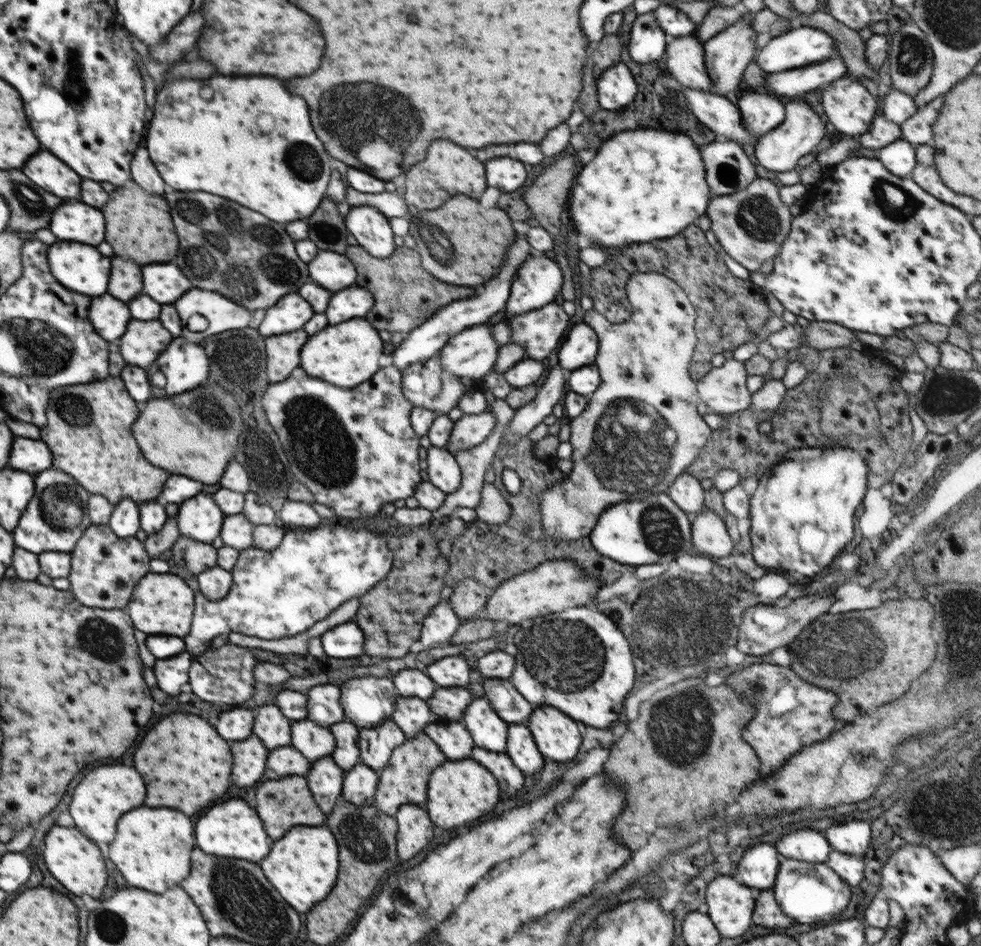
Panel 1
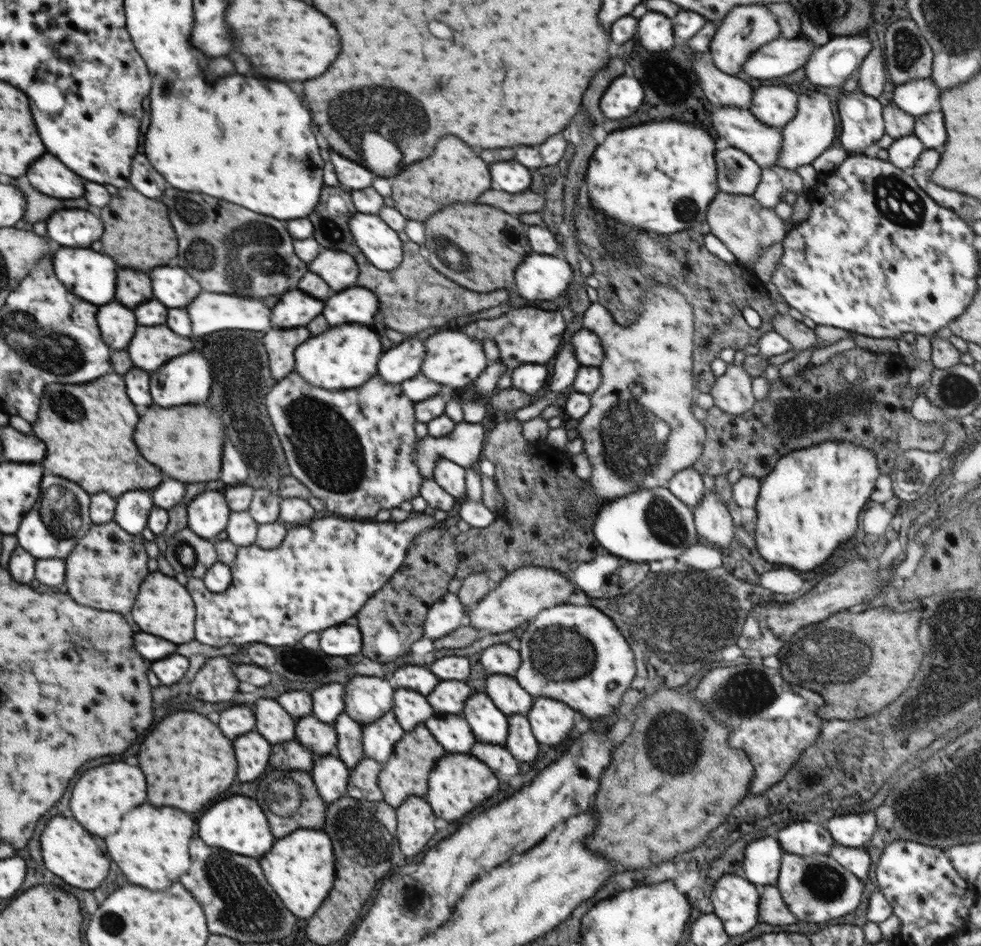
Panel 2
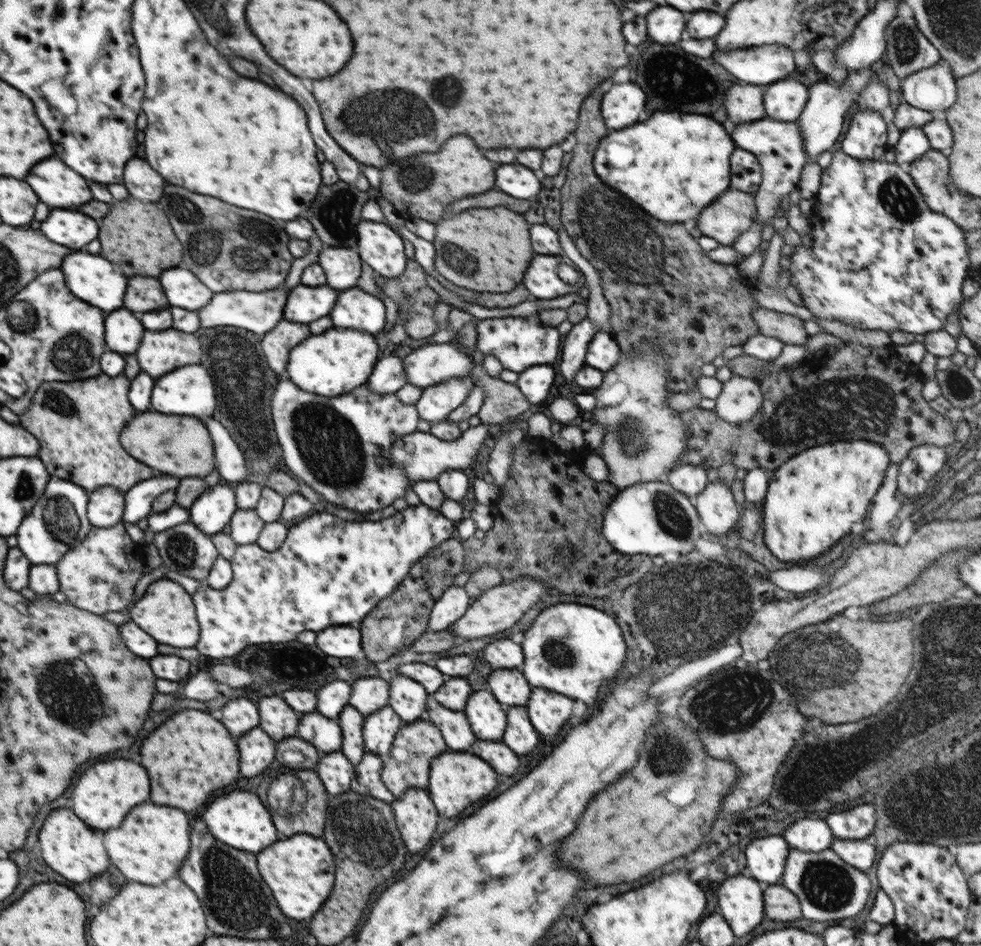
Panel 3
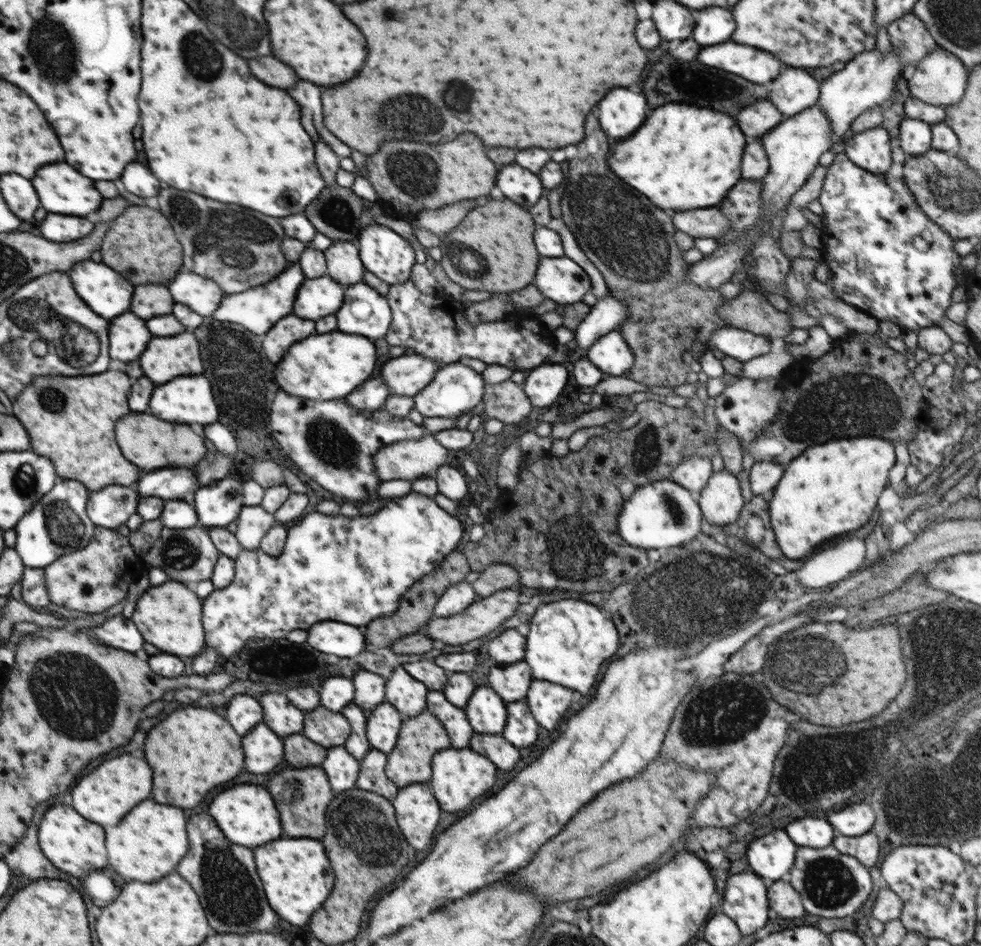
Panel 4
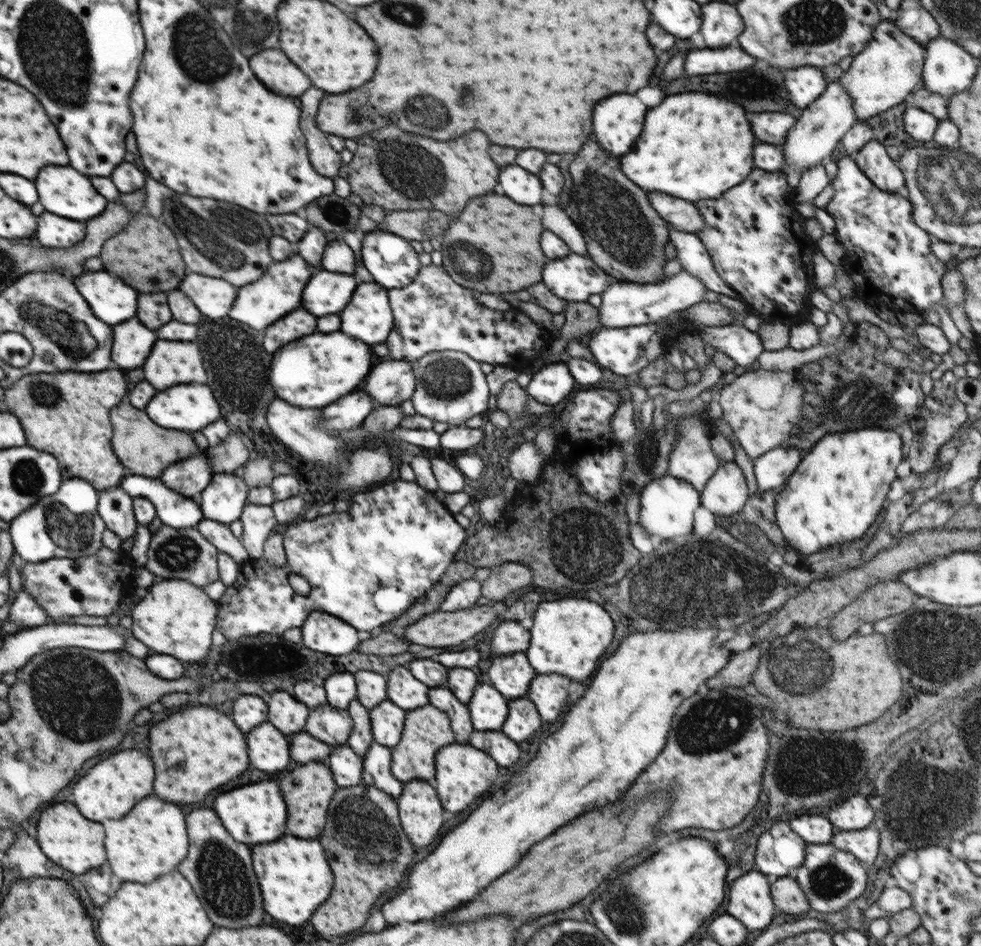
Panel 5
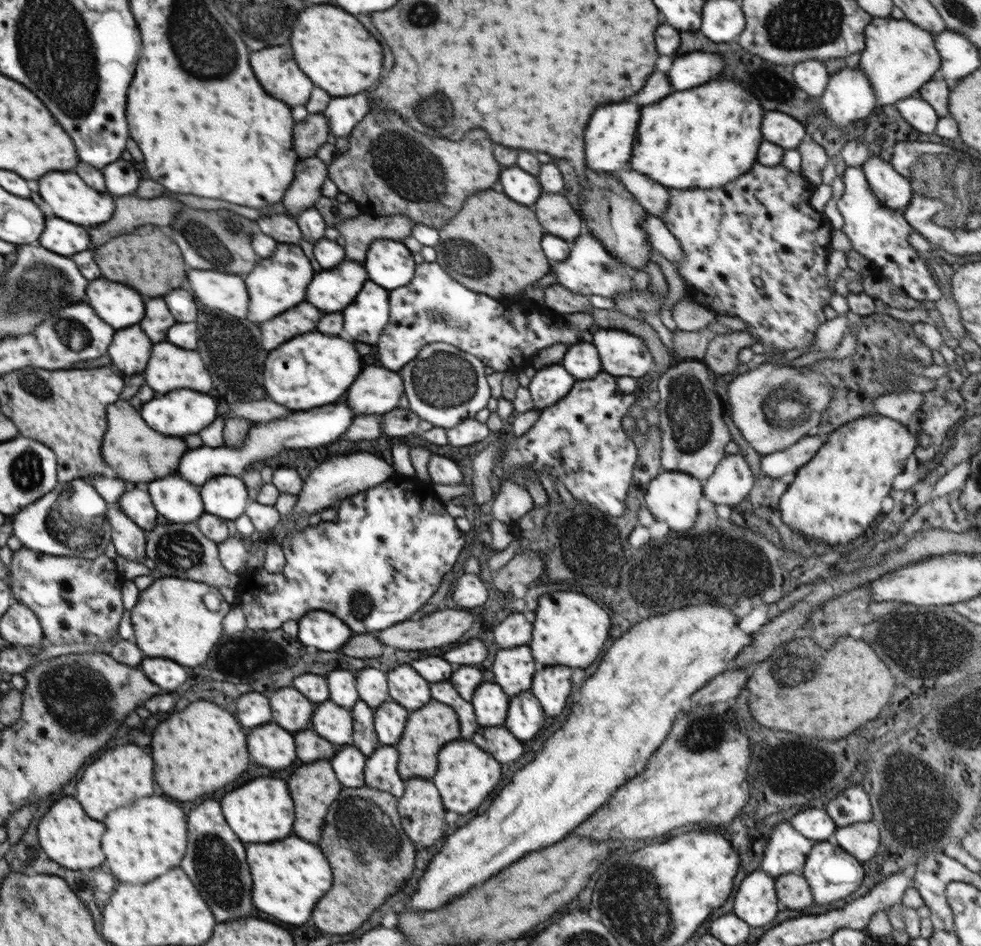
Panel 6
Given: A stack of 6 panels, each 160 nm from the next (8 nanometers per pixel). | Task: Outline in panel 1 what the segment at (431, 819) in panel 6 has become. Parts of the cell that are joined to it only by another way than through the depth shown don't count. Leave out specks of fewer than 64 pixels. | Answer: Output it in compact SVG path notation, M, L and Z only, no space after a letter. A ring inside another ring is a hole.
M408 803L395 814L397 853L402 860L414 858L434 838L434 824L423 806Z

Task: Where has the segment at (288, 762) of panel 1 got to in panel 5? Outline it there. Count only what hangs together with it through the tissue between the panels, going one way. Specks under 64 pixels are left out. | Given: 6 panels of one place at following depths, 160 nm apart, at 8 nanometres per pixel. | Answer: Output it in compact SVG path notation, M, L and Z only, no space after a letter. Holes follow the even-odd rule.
M308 732L294 734L290 738L290 754L292 763L302 765L308 762L325 762L330 756L333 746L314 738Z

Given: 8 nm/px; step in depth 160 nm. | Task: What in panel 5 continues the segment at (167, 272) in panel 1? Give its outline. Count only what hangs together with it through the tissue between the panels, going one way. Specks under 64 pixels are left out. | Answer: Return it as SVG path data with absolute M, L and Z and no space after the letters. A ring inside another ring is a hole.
M188 274L180 284L180 290L192 298L198 310L210 318L224 318L234 305L237 286L223 278Z

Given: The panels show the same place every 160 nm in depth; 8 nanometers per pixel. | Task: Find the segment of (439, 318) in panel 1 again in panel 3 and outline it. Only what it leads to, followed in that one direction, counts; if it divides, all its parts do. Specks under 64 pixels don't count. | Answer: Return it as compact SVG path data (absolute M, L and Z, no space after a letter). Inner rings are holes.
M396 353L388 357L382 356L382 360L378 360L378 364L375 366L367 384L372 392L395 393L407 383L403 359L398 357Z

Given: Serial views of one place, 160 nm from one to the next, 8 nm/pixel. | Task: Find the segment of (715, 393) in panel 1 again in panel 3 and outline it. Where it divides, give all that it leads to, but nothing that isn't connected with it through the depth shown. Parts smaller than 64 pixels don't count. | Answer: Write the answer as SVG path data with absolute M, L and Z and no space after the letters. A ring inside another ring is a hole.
M733 374L715 400L713 409L722 420L732 425L748 422L762 408L761 385L756 379Z

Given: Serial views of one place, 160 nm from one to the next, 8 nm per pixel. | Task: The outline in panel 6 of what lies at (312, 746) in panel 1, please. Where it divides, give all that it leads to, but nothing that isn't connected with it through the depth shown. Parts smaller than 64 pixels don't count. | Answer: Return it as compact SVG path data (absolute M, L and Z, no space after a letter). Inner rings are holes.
M328 699L319 703L312 718L312 728L322 738L334 746L352 745L353 722L352 713L343 706Z

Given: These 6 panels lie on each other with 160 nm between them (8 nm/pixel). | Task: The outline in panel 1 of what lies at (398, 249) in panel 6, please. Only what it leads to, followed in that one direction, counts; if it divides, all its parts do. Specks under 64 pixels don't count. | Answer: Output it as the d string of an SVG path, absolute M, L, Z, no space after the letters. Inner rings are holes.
M373 206L351 207L345 225L358 245L376 258L388 258L397 248L389 219Z

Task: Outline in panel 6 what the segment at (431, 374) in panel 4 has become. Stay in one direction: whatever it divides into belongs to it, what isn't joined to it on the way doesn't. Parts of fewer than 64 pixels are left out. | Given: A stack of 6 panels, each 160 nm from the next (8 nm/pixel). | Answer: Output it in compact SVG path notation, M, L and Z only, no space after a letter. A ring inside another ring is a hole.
M380 364L366 366L346 392L346 406L358 416L378 414L394 410L405 393L401 375Z

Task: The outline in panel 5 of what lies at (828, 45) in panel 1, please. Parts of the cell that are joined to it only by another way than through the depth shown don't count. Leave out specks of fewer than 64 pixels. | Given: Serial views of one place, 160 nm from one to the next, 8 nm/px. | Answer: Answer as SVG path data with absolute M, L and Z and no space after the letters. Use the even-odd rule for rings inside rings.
M718 48L718 50L692 50L686 54L684 74L718 74L718 72L738 72L750 68L756 59L739 48Z

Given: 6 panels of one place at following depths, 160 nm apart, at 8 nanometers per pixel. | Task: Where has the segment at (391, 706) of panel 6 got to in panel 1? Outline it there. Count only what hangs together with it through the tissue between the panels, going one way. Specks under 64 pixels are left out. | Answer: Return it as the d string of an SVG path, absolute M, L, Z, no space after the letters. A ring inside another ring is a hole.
M392 718L376 727L359 729L357 745L361 762L377 772L381 771L388 766L392 751L396 746L404 744L406 739Z

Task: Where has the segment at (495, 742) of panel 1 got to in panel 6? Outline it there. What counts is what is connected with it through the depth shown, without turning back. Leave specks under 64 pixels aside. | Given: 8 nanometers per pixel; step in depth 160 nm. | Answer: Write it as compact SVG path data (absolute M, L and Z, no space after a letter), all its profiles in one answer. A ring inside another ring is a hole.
M484 682L482 686L478 686L472 698L472 704L480 727L495 727L506 722L509 696L502 692L502 687L498 684Z

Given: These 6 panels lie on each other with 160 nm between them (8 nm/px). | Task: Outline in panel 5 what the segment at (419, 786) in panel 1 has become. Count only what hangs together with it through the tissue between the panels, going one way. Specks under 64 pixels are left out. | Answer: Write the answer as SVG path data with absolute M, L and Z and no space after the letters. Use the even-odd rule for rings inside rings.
M430 704L424 708L407 711L400 742L392 748L391 773L403 783L410 782L410 780L434 778L436 774L434 756L442 746L452 744L452 742L454 742L454 734L450 730L450 720L446 712Z

